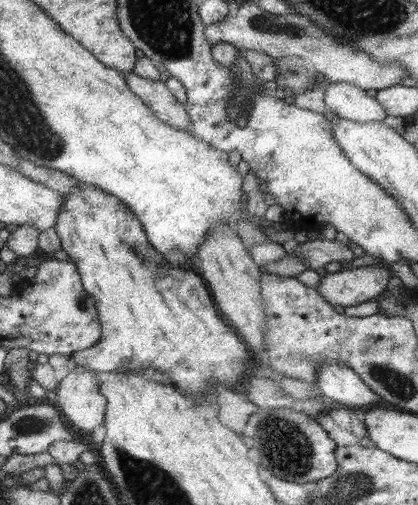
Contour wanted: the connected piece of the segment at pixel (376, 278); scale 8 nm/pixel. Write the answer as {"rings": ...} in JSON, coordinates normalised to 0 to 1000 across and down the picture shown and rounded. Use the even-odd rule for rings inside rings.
{"rings":[[[890,523],[876,529],[768,539],[758,564],[763,584],[787,604],[854,604],[892,592],[921,574],[933,531]]]}

